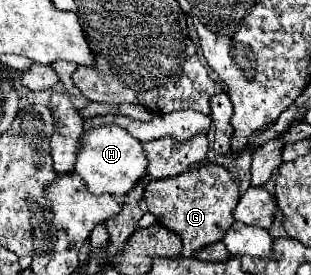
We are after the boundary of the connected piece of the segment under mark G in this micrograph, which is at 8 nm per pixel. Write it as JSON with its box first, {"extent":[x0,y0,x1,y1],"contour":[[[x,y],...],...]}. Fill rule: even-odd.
{"extent":[144,161,238,257],"contour":[[[212,161],[202,163],[192,171],[186,171],[170,179],[152,179],[150,183],[146,183],[144,189],[144,201],[148,205],[148,211],[156,217],[160,225],[164,225],[170,231],[176,231],[182,237],[184,245],[180,257],[196,257],[194,253],[198,253],[200,249],[212,245],[214,241],[222,241],[226,229],[230,229],[236,221],[232,211],[238,199],[238,181],[232,177],[228,169]]]}

